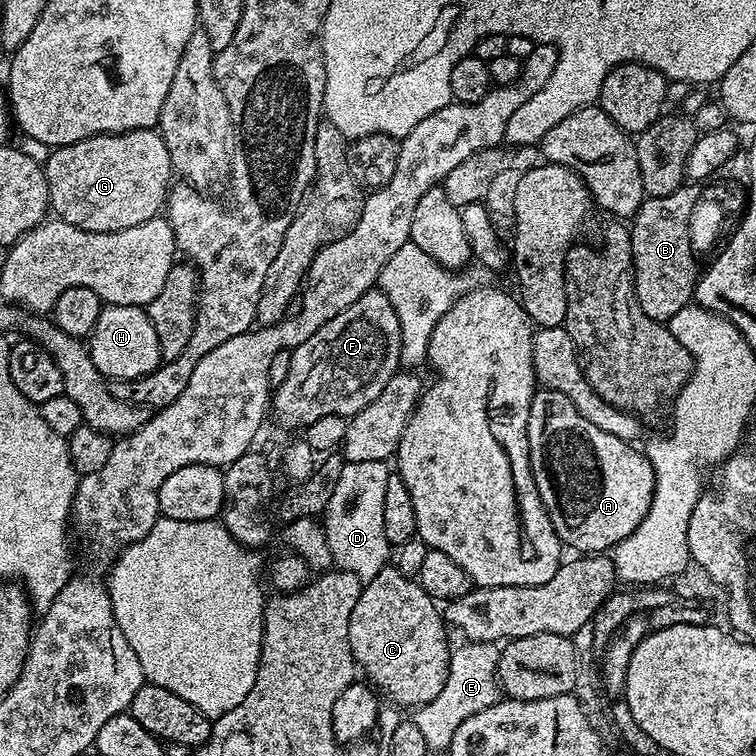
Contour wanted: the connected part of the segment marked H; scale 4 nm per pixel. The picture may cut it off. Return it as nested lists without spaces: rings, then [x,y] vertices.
[[[114,304],[101,307],[87,345],[94,366],[98,366],[105,378],[137,380],[153,372],[162,363],[158,334],[143,307]]]

